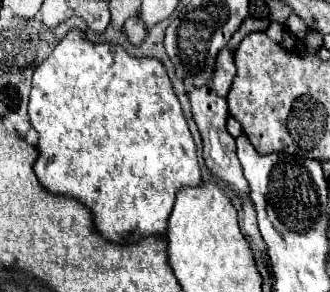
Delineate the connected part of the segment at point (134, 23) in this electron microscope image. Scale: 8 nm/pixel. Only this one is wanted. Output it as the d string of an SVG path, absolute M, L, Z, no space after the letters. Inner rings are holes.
M138 16L130 18L126 24L124 24L124 34L128 36L128 40L134 44L134 46L140 46L142 40L146 38L146 28L142 26L142 20Z

